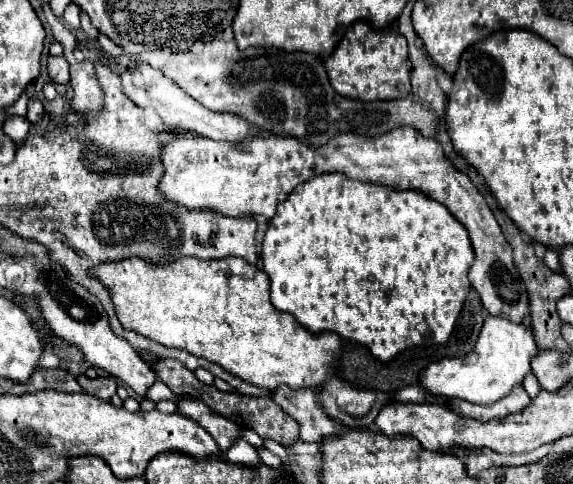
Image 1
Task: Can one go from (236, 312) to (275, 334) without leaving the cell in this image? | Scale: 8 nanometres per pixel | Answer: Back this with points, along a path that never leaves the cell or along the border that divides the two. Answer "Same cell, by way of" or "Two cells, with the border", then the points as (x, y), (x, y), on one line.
Same cell, by way of (243, 318), (273, 329)

